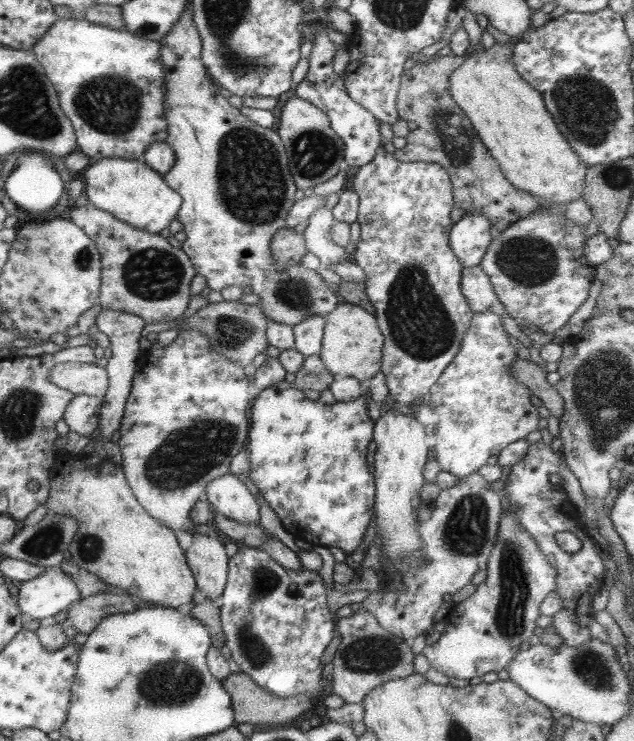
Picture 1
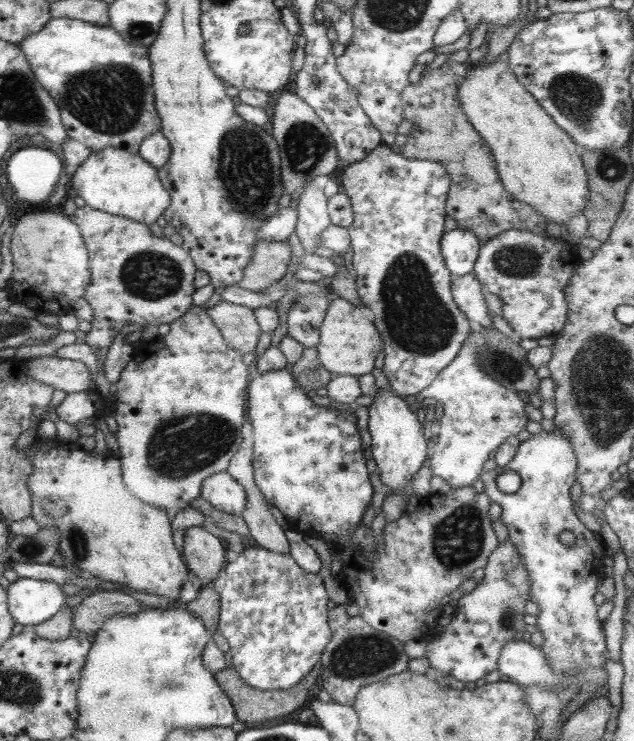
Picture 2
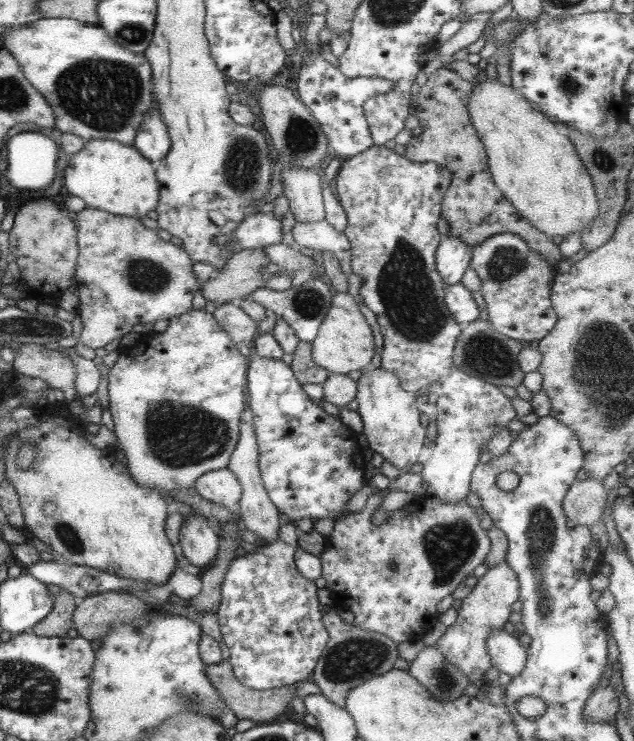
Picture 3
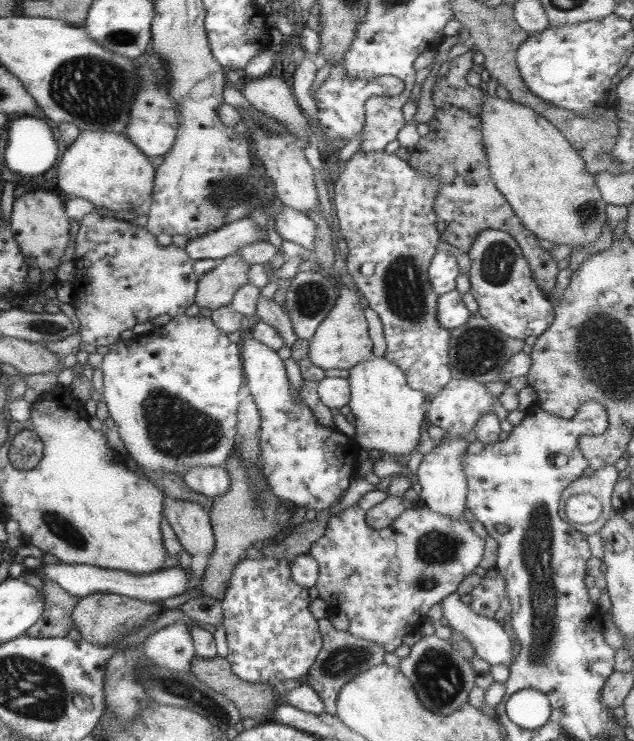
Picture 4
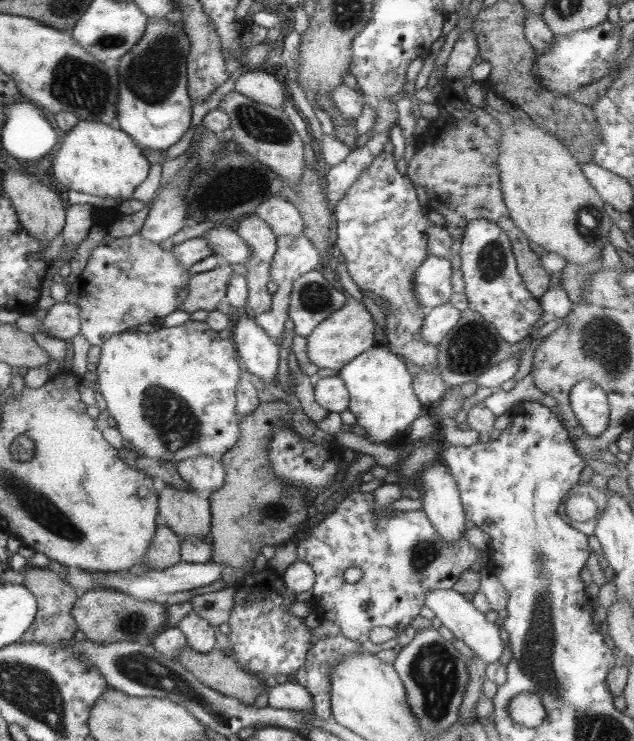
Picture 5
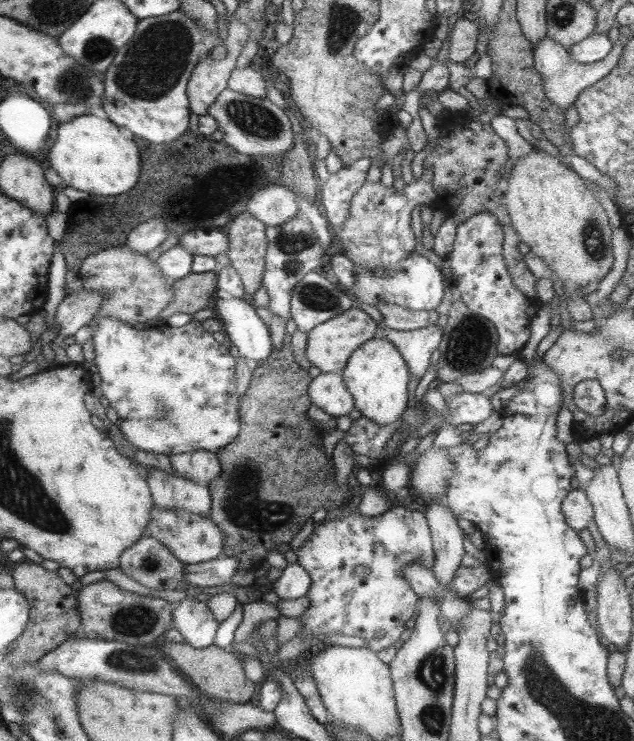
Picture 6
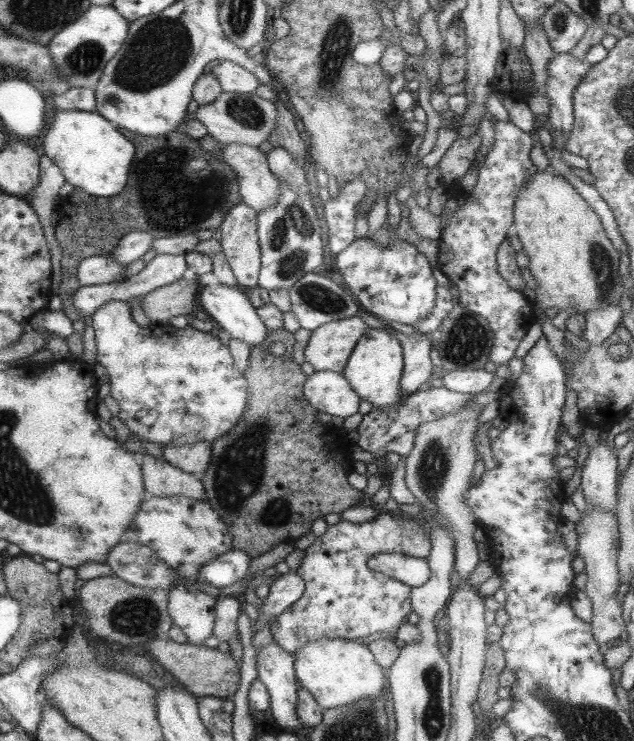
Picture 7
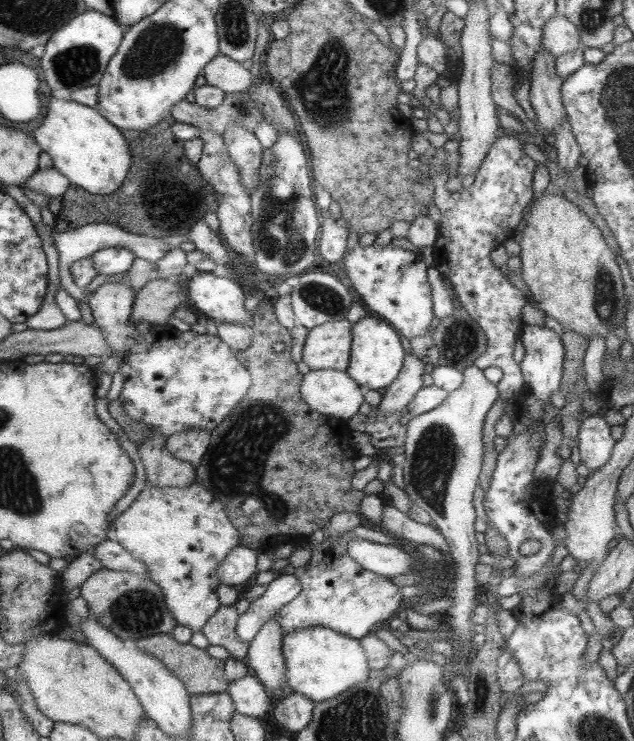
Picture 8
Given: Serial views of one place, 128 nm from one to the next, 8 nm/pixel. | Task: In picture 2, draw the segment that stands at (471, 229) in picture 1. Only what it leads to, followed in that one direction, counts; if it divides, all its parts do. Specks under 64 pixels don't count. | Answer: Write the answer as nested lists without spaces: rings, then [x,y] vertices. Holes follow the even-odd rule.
[[[456,227],[443,232],[439,252],[443,258],[443,265],[447,267],[452,279],[472,273],[479,245],[480,240],[464,228]]]

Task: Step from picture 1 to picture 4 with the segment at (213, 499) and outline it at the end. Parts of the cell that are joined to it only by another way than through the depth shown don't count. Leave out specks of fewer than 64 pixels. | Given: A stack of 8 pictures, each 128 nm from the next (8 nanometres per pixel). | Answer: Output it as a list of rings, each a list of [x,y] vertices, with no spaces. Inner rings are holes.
[[[194,466],[182,474],[184,483],[205,496],[221,496],[229,486],[227,471],[219,466]]]

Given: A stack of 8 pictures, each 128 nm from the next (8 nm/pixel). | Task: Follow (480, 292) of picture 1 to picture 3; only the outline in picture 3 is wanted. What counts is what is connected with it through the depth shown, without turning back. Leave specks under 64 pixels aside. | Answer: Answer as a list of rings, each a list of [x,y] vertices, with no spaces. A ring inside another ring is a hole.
[[[461,282],[444,288],[444,302],[459,328],[467,326],[469,322],[479,317],[478,306]]]

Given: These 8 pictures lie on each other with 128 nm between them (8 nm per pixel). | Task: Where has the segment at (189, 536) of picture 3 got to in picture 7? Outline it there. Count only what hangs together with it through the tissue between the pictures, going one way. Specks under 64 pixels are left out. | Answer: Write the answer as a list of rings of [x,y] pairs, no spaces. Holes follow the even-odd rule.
[[[143,455],[140,469],[146,494],[203,499],[204,490],[195,474],[183,472],[151,455]]]

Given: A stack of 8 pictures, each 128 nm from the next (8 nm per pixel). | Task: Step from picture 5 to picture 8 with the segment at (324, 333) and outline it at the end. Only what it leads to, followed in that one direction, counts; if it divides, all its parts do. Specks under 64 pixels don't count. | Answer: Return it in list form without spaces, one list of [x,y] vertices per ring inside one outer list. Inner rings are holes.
[[[347,320],[327,321],[308,330],[302,361],[309,370],[346,371],[350,359],[351,324]]]

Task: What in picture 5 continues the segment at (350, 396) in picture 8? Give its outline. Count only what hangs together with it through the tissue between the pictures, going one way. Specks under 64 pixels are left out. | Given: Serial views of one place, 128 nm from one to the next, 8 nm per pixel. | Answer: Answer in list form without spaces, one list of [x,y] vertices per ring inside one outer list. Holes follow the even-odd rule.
[[[338,374],[319,378],[313,388],[314,398],[319,407],[329,413],[341,413],[348,410],[350,400],[348,390]]]

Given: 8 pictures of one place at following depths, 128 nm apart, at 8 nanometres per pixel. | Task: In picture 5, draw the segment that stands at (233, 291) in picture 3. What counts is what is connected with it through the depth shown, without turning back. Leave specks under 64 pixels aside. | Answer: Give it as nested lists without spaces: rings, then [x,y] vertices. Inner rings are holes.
[[[223,262],[211,271],[190,275],[187,296],[178,310],[188,314],[198,310],[213,311],[225,296],[227,282],[231,276],[235,276],[231,266]]]

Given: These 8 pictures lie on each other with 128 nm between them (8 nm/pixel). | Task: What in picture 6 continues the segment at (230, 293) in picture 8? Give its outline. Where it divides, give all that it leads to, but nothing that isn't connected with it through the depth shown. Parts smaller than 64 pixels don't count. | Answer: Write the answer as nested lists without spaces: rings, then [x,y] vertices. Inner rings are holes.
[[[218,297],[212,308],[227,335],[227,343],[235,346],[239,355],[257,364],[271,354],[268,328],[255,314],[255,308],[242,299]]]

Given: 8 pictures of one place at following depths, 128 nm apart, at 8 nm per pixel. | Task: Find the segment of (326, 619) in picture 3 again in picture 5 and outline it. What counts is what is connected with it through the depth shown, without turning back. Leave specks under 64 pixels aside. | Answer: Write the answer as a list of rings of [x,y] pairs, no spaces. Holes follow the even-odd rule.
[[[341,634],[319,639],[305,653],[305,662],[291,677],[291,680],[305,688],[312,700],[314,716],[321,720],[331,718],[329,706],[328,672],[344,655],[353,651],[364,651],[360,644]]]

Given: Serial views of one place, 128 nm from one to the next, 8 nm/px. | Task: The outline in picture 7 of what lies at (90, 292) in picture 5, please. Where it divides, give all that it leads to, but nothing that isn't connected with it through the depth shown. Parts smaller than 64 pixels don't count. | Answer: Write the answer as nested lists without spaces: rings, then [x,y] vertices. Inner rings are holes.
[[[106,255],[87,256],[79,262],[76,278],[79,286],[123,282],[126,267],[113,262]]]

